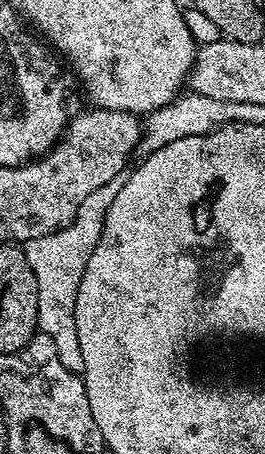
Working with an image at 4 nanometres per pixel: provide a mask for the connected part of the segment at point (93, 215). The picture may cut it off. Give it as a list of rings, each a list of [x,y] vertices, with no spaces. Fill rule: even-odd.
[[[111,183],[92,191],[84,203],[76,211],[74,218],[62,229],[52,231],[40,239],[25,242],[28,267],[32,267],[32,275],[36,275],[36,291],[38,292],[38,332],[48,335],[60,355],[60,363],[68,367],[68,371],[82,374],[84,371],[84,355],[80,352],[80,335],[76,335],[76,295],[80,291],[80,279],[84,279],[84,267],[88,267],[88,259],[92,251],[96,251],[96,243],[100,243],[100,235],[104,231],[104,219],[112,199],[118,193],[118,185]]]

